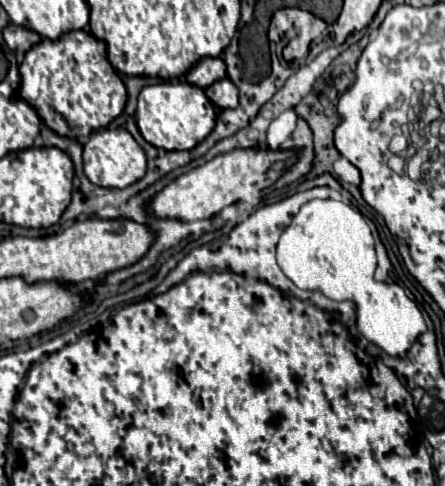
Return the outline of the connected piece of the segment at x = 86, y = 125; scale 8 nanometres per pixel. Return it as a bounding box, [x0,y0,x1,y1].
[20,30,126,138]

